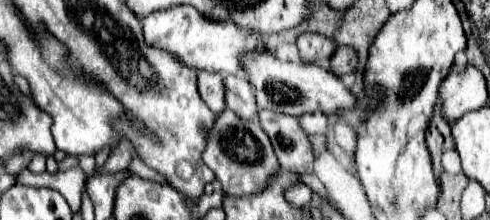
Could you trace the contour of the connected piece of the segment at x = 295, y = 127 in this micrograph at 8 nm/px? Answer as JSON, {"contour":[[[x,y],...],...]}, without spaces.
{"contour":[[[260,111],[262,129],[268,133],[282,169],[298,175],[314,173],[314,149],[296,117],[276,115],[274,111]]]}

